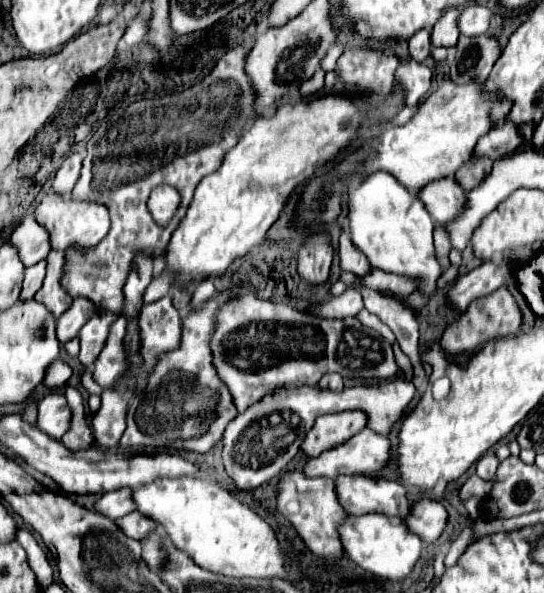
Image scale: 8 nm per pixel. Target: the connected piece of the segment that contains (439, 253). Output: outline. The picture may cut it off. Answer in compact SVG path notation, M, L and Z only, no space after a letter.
M436 225L434 229L434 245L436 245L436 257L440 261L442 267L448 267L448 253L450 253L450 237L446 235L446 227L444 225Z

